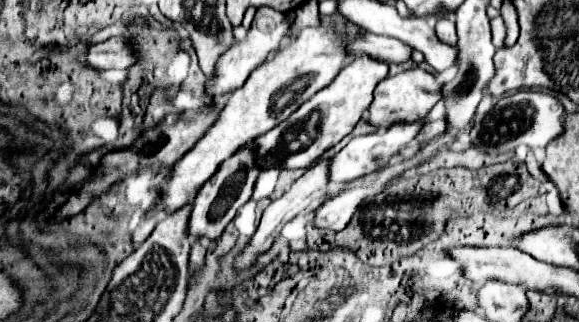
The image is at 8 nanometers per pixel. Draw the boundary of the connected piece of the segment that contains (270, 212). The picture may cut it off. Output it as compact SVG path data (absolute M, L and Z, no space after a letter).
M319 160L319 162L313 164L301 178L297 178L297 180L291 184L291 188L289 188L281 198L273 200L273 202L267 206L267 210L263 212L263 218L261 218L261 224L259 224L257 232L251 236L251 240L249 240L249 244L243 248L243 252L239 252L239 254L235 256L233 268L235 268L237 272L243 272L243 270L253 268L253 264L257 262L257 258L259 258L261 254L265 254L265 252L273 246L275 238L281 234L281 228L283 228L287 222L291 222L299 212L303 212L313 200L323 198L325 194L327 194L327 160Z

